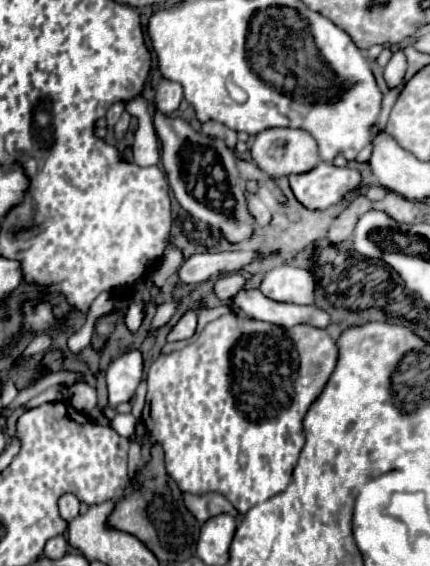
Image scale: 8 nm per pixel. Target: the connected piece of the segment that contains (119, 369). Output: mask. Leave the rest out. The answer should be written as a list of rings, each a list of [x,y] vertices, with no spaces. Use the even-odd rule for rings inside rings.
[[[129,350],[111,362],[107,370],[107,392],[109,408],[131,400],[139,382],[143,380],[143,358],[139,350]]]

